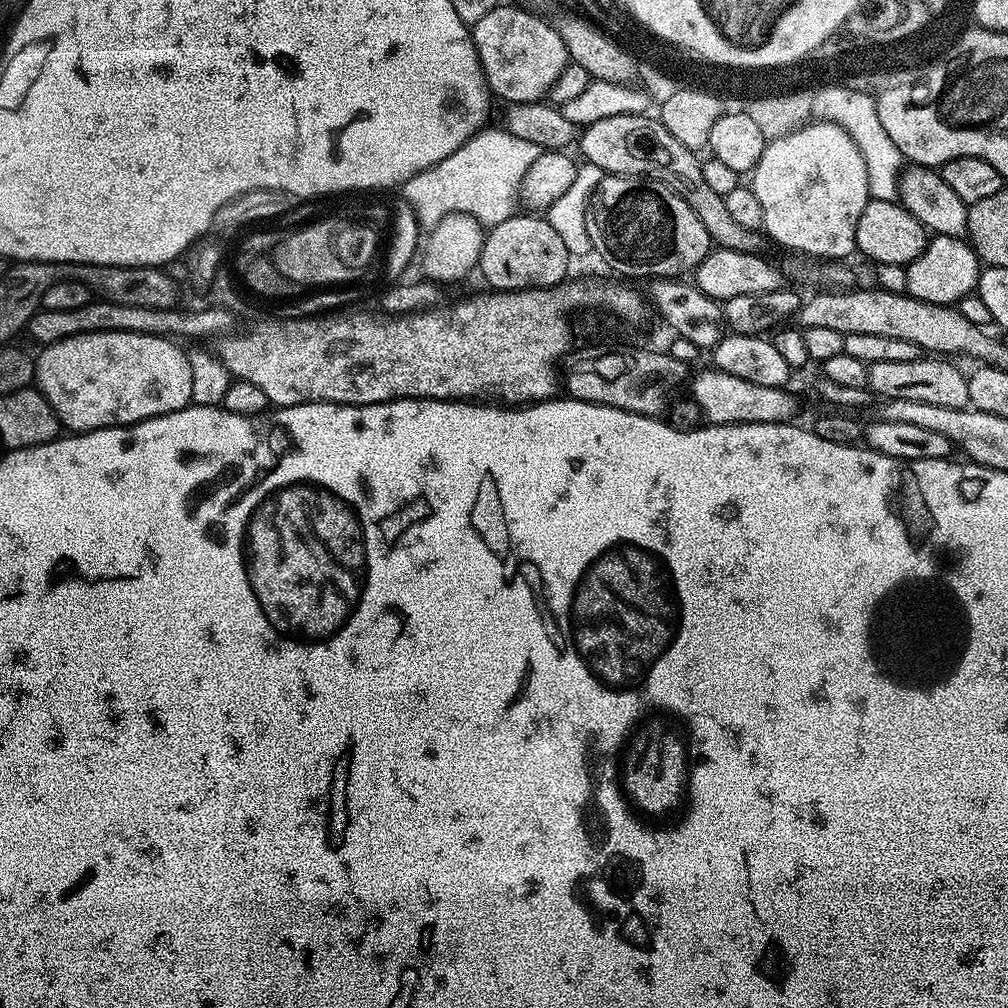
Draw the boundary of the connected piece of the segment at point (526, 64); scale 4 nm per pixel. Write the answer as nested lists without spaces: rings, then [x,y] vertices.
[[[508,2],[507,4],[501,3],[494,10],[490,10],[490,14],[478,18],[478,22],[471,25],[470,31],[480,65],[484,71],[484,77],[493,97],[500,99],[501,96],[509,105],[543,101],[547,97],[548,91],[554,86],[558,74],[562,74],[564,67],[570,63],[563,39],[559,31],[549,21]]]

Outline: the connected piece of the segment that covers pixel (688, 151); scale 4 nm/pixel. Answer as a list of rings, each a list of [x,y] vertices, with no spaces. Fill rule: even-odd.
[[[651,115],[611,116],[587,125],[581,131],[578,139],[578,149],[584,155],[583,159],[589,164],[598,166],[610,176],[639,176],[646,180],[655,180],[664,184],[672,192],[677,192],[698,214],[698,222],[706,226],[706,234],[710,234],[713,245],[726,250],[738,250],[742,254],[755,256],[767,253],[770,240],[761,230],[746,230],[729,213],[724,196],[714,194],[710,185],[702,179],[702,160],[693,149],[682,146],[670,130],[661,124],[659,119]]]

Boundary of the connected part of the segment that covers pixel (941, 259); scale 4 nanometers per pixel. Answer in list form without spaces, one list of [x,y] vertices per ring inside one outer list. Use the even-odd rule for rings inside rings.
[[[933,235],[922,254],[918,254],[918,258],[906,266],[907,295],[922,302],[956,306],[962,298],[975,293],[981,271],[982,261],[976,257],[976,252],[967,239]]]

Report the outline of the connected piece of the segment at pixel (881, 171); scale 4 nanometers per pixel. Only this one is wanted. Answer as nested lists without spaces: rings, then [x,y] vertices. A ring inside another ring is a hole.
[[[843,86],[825,88],[817,96],[819,107],[815,109],[814,117],[825,124],[837,124],[856,144],[866,164],[869,197],[874,200],[893,200],[898,194],[899,173],[904,159],[894,142],[890,142],[890,134],[882,130],[876,102],[877,97],[868,90],[859,92]]]

